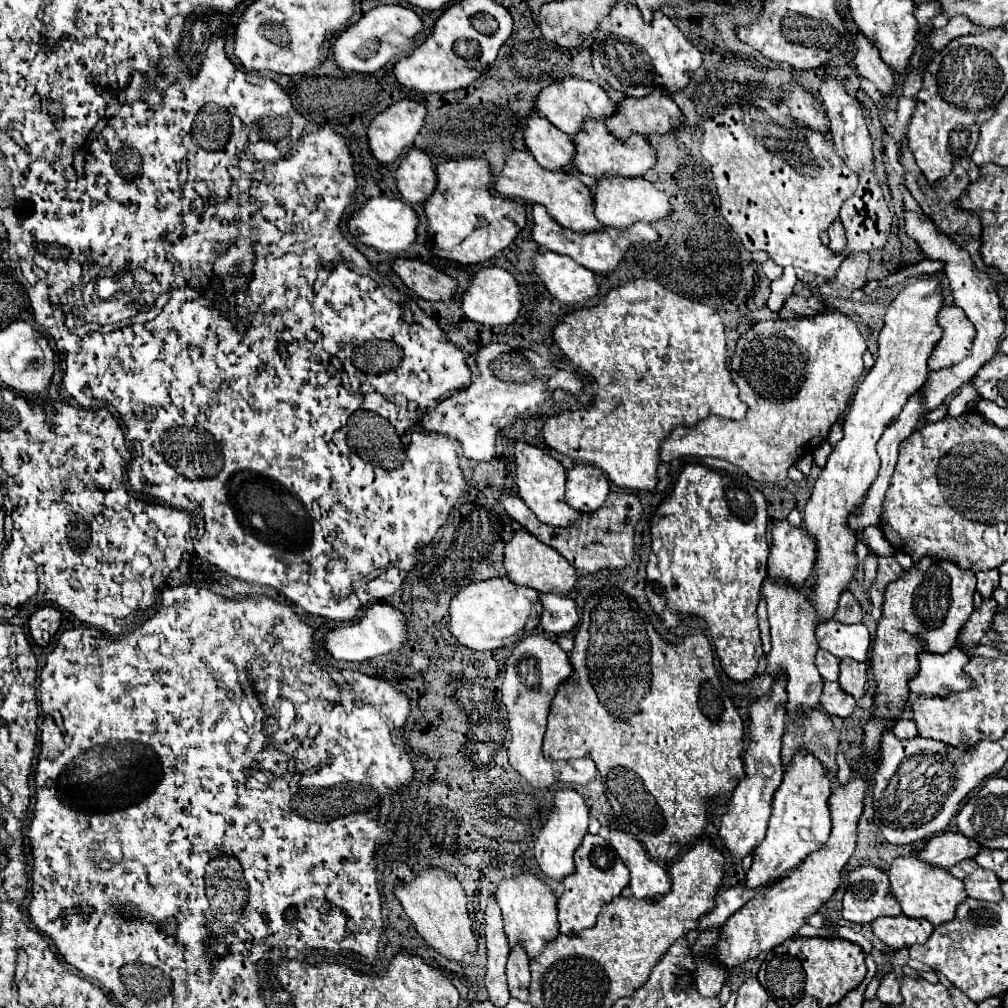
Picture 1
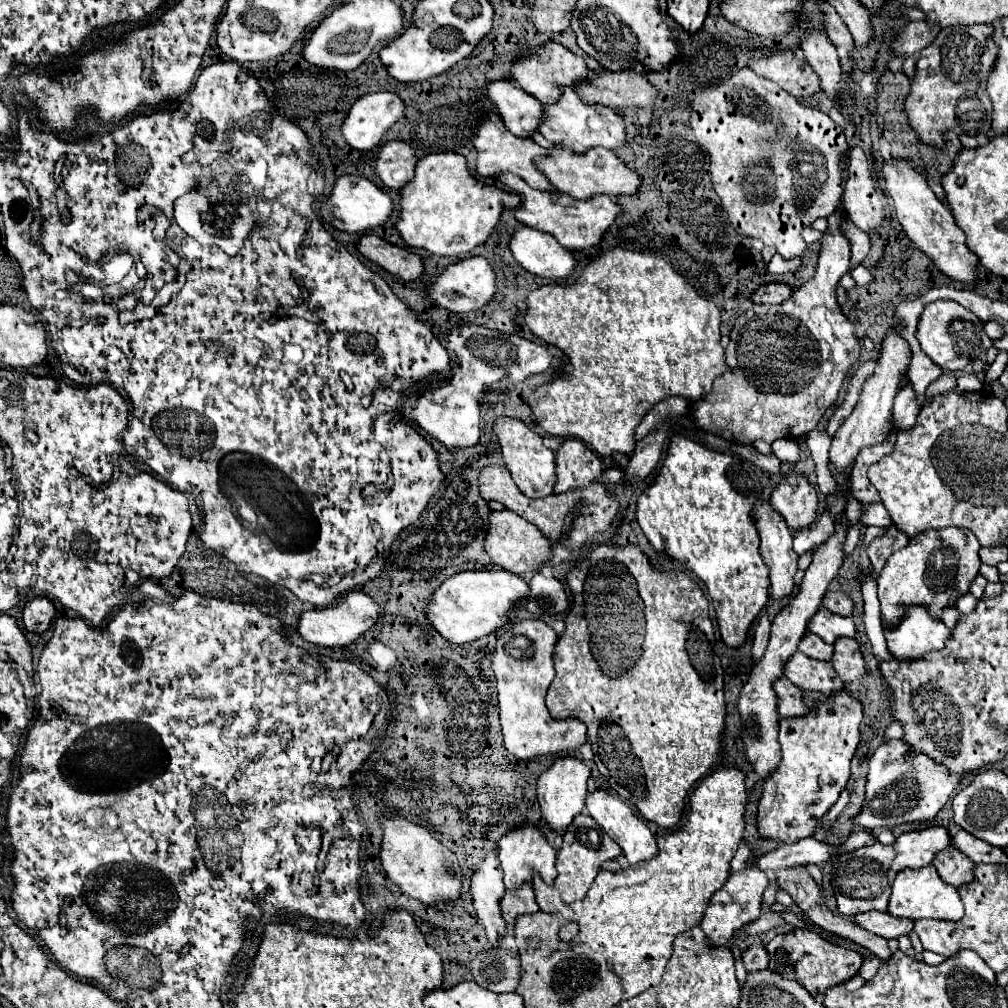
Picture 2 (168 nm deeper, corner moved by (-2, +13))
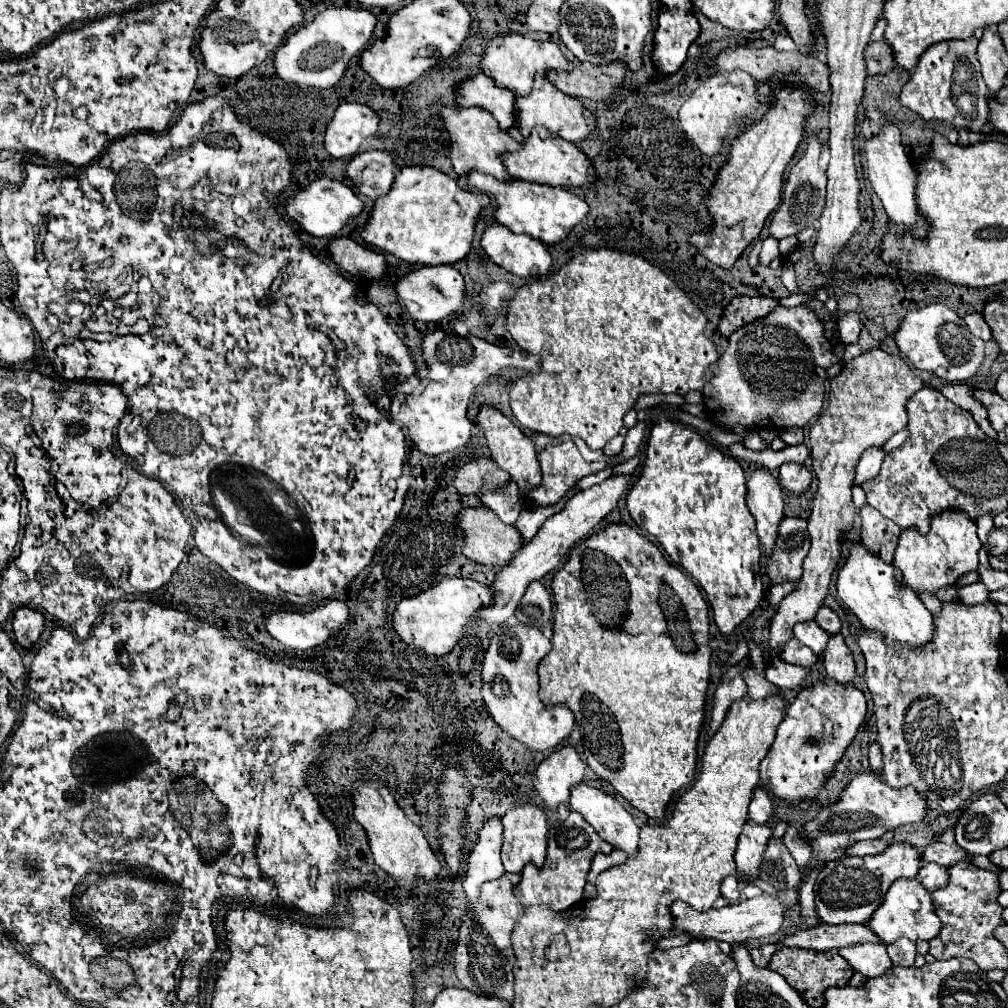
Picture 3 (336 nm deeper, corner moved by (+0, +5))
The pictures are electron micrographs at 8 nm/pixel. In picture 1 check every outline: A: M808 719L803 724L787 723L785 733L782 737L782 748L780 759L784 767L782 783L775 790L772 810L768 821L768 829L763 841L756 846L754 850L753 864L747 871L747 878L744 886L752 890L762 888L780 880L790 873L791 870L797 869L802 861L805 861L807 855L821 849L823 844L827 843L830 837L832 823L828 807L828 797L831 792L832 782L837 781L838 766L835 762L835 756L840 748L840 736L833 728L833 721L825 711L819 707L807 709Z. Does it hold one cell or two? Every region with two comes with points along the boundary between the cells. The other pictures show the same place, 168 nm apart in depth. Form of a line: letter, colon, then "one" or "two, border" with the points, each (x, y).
A: two, border (785, 769), (790, 760), (802, 750), (814, 756), (832, 781)

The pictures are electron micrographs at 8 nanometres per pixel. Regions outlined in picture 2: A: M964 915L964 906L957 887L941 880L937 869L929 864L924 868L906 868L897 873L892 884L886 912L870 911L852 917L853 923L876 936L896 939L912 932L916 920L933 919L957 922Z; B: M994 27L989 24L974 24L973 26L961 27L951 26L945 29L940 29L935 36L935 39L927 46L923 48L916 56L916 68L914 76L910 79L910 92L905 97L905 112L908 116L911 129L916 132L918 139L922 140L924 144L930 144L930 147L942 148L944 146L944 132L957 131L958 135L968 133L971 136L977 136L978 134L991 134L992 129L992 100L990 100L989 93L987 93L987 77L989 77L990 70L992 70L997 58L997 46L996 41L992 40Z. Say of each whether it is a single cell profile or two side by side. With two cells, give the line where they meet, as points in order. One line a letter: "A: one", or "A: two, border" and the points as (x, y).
A: two, border (886, 912), (900, 918), (911, 919), (914, 922)
B: one

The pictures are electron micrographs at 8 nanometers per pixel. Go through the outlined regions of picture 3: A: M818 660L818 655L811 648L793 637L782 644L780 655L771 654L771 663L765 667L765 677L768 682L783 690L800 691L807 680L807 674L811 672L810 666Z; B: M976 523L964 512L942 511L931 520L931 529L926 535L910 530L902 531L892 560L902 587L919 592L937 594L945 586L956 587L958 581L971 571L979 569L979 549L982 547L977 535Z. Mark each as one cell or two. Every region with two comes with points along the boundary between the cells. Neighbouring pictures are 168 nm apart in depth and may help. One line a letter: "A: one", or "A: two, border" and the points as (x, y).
A: two, border (779, 657), (788, 663), (795, 663), (808, 668)
B: one

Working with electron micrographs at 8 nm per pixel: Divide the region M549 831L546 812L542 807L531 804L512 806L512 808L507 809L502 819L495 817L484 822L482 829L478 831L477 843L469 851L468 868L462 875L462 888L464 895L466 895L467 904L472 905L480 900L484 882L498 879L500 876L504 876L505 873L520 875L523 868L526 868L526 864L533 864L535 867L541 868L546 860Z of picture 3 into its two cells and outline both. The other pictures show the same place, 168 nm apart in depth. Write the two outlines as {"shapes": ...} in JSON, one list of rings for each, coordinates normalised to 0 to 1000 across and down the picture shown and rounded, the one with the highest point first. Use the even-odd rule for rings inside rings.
{"shapes":[[[[517,798],[504,802],[497,813],[499,835],[497,840],[498,857],[504,868],[516,868],[522,857],[537,861],[542,853],[546,820],[542,806],[538,801]]],[[[488,812],[479,816],[474,824],[474,833],[464,847],[464,861],[458,868],[458,881],[463,897],[470,897],[478,890],[480,875],[501,868],[498,857],[497,840],[499,819],[496,812]]]]}

